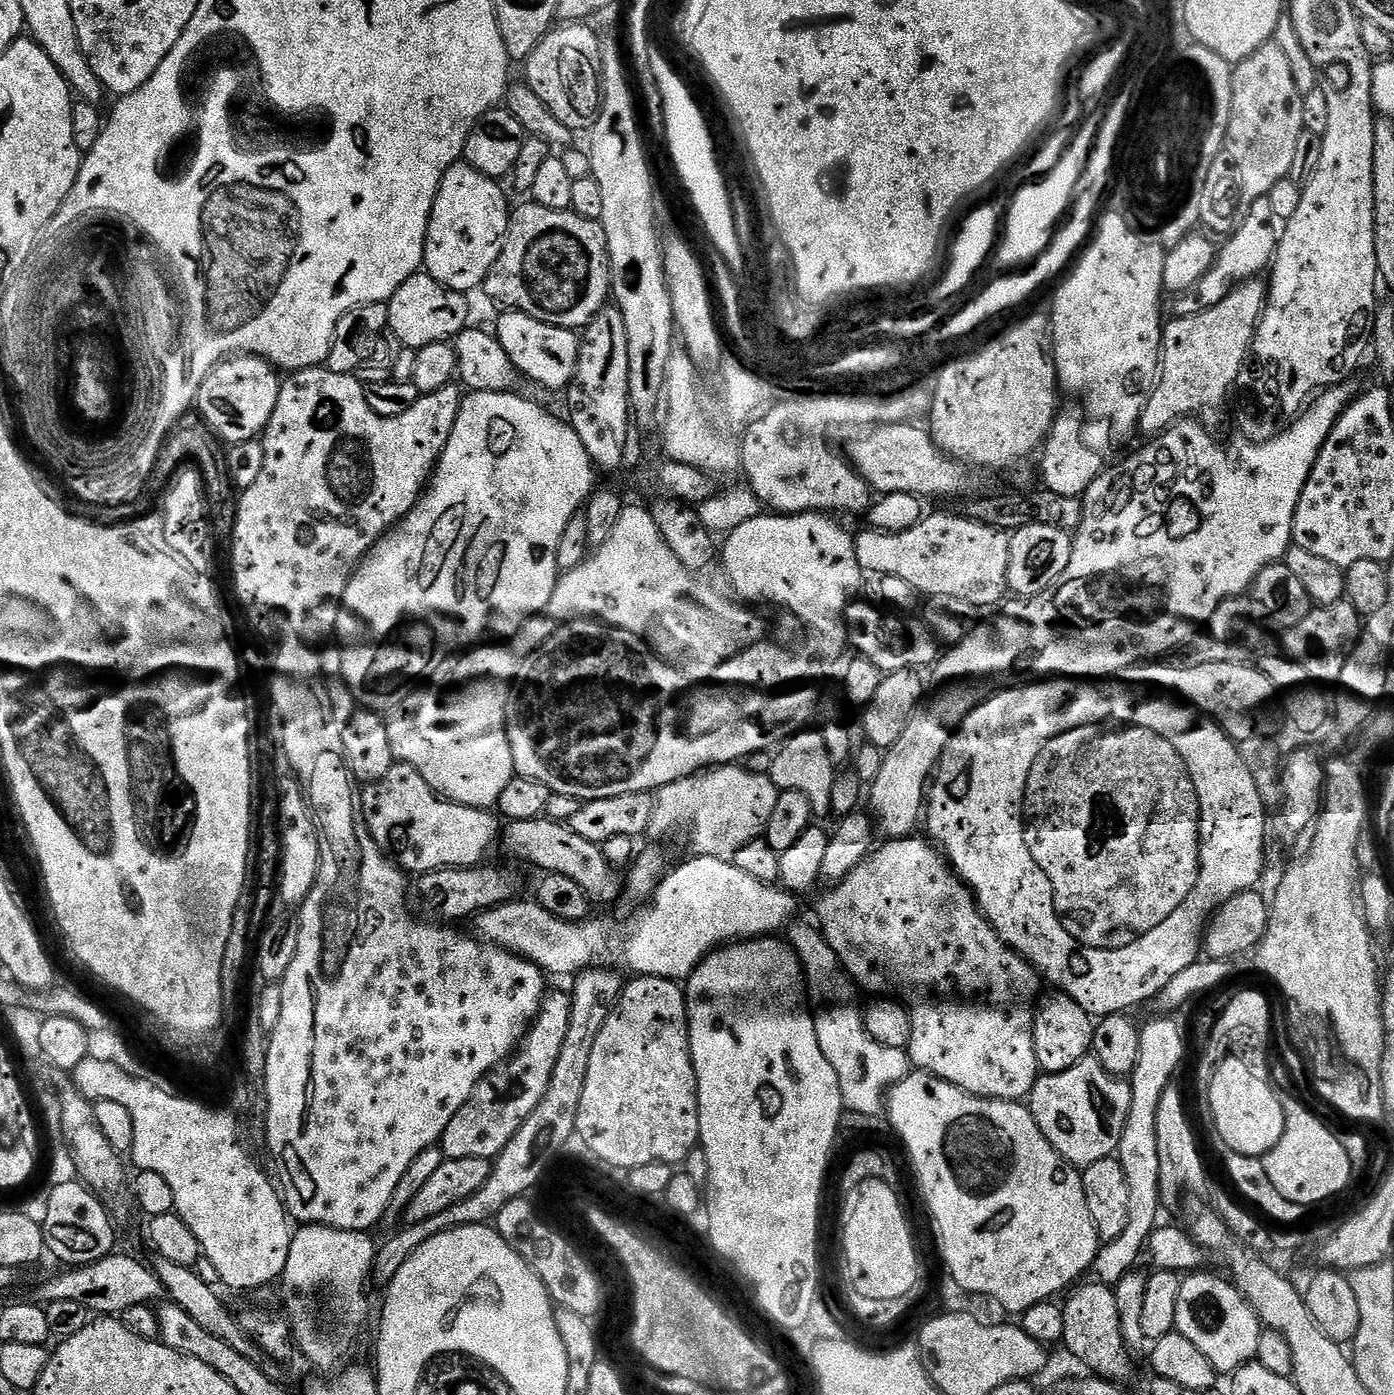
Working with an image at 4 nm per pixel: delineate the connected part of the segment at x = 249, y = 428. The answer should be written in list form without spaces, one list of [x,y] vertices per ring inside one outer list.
[[[237,354],[227,360],[221,360],[209,372],[202,386],[195,389],[196,408],[204,415],[203,423],[221,441],[224,439],[228,444],[237,444],[255,440],[270,422],[274,406],[278,406],[281,383],[281,373],[262,357]]]

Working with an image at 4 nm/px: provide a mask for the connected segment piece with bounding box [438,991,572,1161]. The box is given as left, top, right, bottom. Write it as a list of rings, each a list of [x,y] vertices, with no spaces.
[[[549,991],[545,995],[540,1013],[524,1036],[524,1043],[503,1064],[481,1078],[462,1110],[458,1110],[454,1118],[450,1118],[450,1126],[446,1126],[438,1145],[447,1159],[478,1158],[491,1161],[500,1155],[510,1138],[518,1134],[522,1122],[526,1122],[526,1118],[534,1114],[538,1102],[542,1102],[546,1094],[546,1086],[550,1086],[554,1062],[558,1062],[562,1041],[570,1026],[571,1005],[572,997],[567,991]]]

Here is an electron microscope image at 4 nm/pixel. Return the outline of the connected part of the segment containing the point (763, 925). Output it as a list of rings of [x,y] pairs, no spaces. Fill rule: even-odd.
[[[693,855],[692,860],[671,869],[664,881],[660,883],[655,896],[643,908],[633,911],[632,916],[621,928],[611,928],[600,920],[562,920],[550,914],[535,899],[517,898],[500,904],[496,908],[487,908],[475,917],[475,931],[479,939],[488,944],[497,944],[543,968],[549,977],[575,977],[588,968],[603,966],[613,970],[623,970],[636,976],[657,976],[677,982],[687,981],[700,963],[711,952],[723,948],[733,942],[768,938],[785,927],[793,919],[796,912],[797,897],[780,886],[763,884],[751,874],[738,870],[731,859]]]

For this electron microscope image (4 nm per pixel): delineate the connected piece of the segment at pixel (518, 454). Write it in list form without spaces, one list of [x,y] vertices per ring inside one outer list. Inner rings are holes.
[[[469,391],[460,401],[458,418],[454,422],[454,430],[440,452],[440,459],[415,506],[392,525],[380,541],[365,554],[360,565],[348,580],[344,591],[344,599],[338,618],[336,619],[335,639],[340,649],[340,676],[347,686],[353,701],[361,709],[381,714],[391,713],[399,709],[400,704],[410,693],[417,691],[420,679],[427,677],[441,653],[455,649],[458,645],[472,646],[483,638],[487,632],[493,632],[496,638],[511,638],[532,616],[539,616],[550,602],[550,594],[554,594],[554,586],[558,579],[558,542],[562,538],[562,530],[575,517],[588,497],[597,487],[598,469],[592,463],[590,454],[586,454],[586,446],[582,446],[582,438],[567,419],[551,416],[544,408],[539,408],[532,400],[524,396],[515,396],[515,391],[506,392],[473,392]]]

